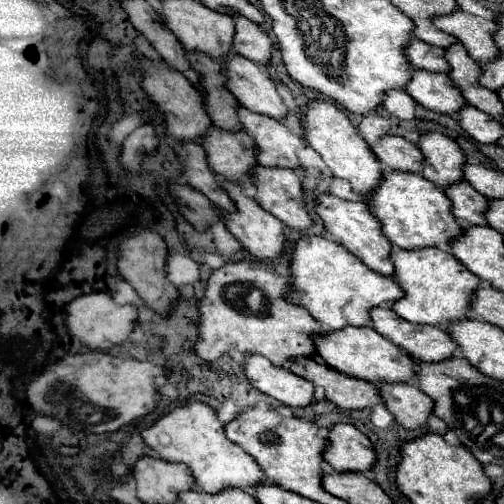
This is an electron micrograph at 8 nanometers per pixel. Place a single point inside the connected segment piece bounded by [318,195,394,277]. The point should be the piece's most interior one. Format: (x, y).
(352, 222)

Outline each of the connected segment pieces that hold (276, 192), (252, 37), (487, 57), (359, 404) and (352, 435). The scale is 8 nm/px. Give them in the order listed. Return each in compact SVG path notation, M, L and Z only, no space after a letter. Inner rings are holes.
M256 167L252 183L258 189L258 205L282 223L296 231L306 231L314 225L314 219L306 211L302 181L292 169Z
M234 17L236 35L234 35L234 51L250 61L270 65L272 63L272 41L270 37L252 21L244 17Z
M454 11L452 15L442 15L432 21L438 29L458 37L476 63L486 65L500 57L500 51L494 43L494 33L498 31L496 21L482 19L464 11Z
M296 359L290 365L290 371L302 375L318 387L324 387L328 401L336 403L342 409L368 409L382 403L376 385L356 377L348 377L316 359Z
M334 425L330 427L330 445L324 453L326 461L340 473L370 471L376 463L370 439L358 431L354 425Z

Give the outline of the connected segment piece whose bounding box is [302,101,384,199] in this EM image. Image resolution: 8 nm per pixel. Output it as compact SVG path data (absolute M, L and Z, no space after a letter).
M312 101L308 111L302 113L302 121L306 121L308 145L320 153L324 163L330 167L332 175L346 179L362 199L366 199L378 187L378 183L382 183L384 171L380 169L380 163L374 157L374 151L358 135L358 131L352 127L348 117L336 105L332 105L330 101Z

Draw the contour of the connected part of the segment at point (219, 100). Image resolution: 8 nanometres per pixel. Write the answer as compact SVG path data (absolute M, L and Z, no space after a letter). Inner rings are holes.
M188 51L188 61L202 75L202 85L206 89L206 93L202 91L202 97L212 123L226 131L242 131L244 127L238 119L240 101L228 91L228 77L224 75L222 65L196 51Z

